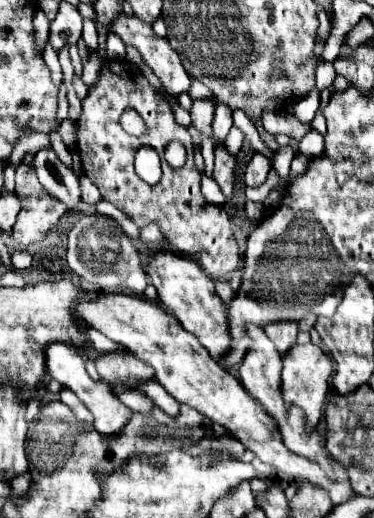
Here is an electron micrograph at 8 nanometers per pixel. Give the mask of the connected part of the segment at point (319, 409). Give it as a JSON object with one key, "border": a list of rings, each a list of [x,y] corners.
{"border":[[[309,344],[305,348],[297,348],[293,346],[291,350],[287,350],[283,354],[283,372],[281,372],[281,392],[283,392],[283,400],[287,404],[295,404],[305,412],[305,420],[307,426],[313,428],[319,424],[323,410],[325,410],[325,402],[329,396],[329,378],[333,374],[333,360],[329,354],[325,354],[321,348]]]}

